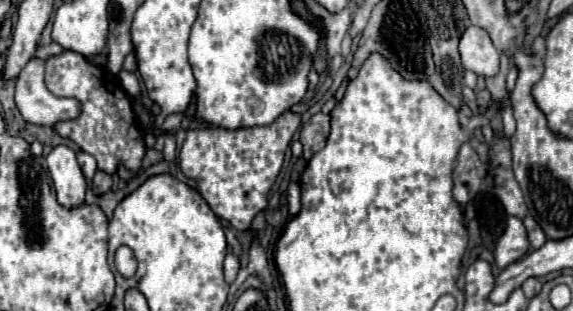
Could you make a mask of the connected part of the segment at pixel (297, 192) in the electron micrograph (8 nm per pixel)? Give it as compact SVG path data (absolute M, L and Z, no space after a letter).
M291 183L289 185L289 213L297 215L301 209L301 189L299 183Z

